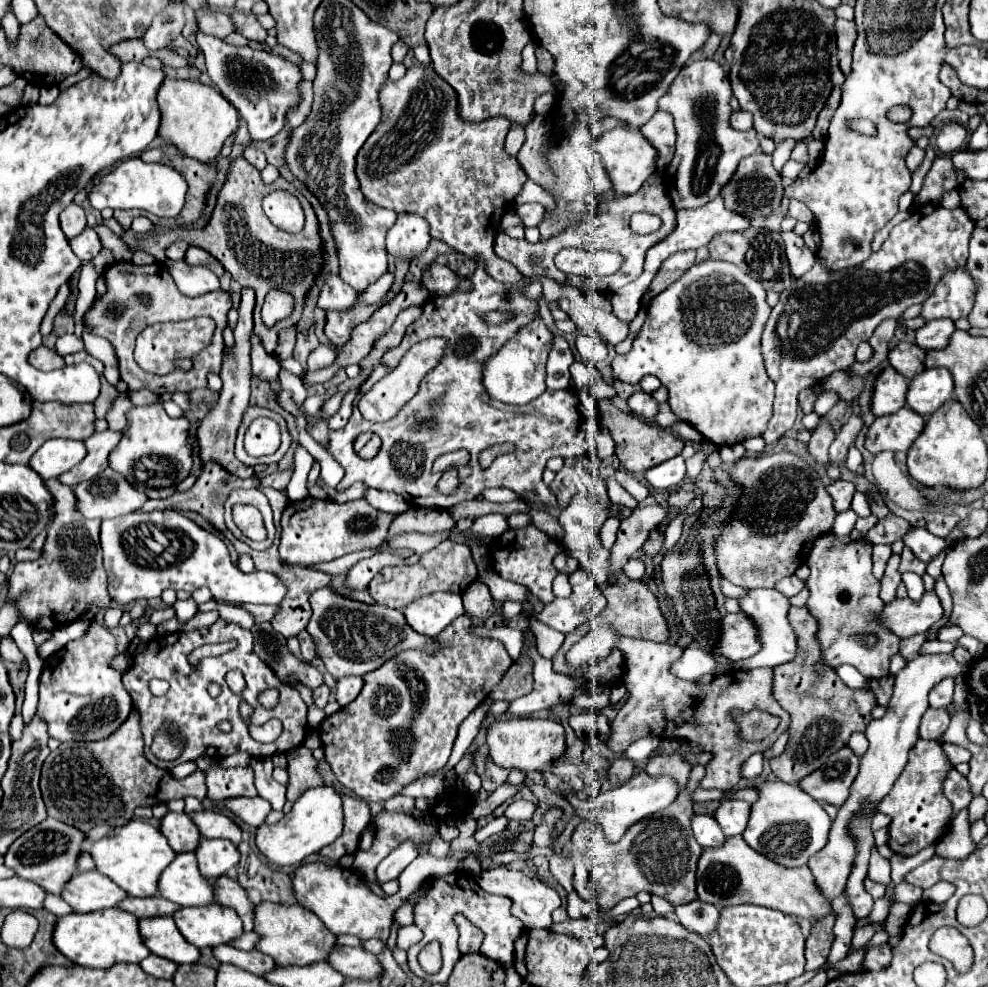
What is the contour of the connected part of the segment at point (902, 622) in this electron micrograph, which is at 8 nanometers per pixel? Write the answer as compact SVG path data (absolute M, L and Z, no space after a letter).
M926 593L922 601L912 601L908 597L892 599L880 611L878 623L898 639L908 639L918 633L926 633L942 615L944 609L936 593Z

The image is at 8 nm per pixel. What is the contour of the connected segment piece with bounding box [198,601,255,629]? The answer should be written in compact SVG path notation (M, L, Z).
M208 601L204 605L198 607L200 611L210 611L210 609L216 609L219 616L227 621L238 623L241 627L245 629L251 629L254 624L254 617L242 607L236 607L227 604L216 603L216 601Z

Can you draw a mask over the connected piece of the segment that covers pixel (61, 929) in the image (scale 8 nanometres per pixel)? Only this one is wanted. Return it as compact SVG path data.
M104 909L84 915L78 913L62 915L54 925L52 943L72 963L96 969L106 969L118 961L140 963L144 957L150 955L148 947L142 943L142 937L138 933L138 919L132 917L132 913L120 909Z

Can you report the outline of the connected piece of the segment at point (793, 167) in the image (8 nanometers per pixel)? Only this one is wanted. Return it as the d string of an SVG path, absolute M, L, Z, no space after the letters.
M788 161L784 167L782 167L782 178L785 185L790 185L798 177L798 173L800 173L800 169L802 169L804 165L802 163L796 163L796 161Z

